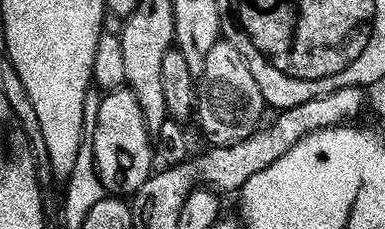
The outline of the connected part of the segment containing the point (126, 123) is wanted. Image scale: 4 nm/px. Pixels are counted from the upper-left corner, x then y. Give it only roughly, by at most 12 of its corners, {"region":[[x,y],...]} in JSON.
{"region":[[131,89],[99,97],[92,148],[103,191],[132,196],[156,162]]}

